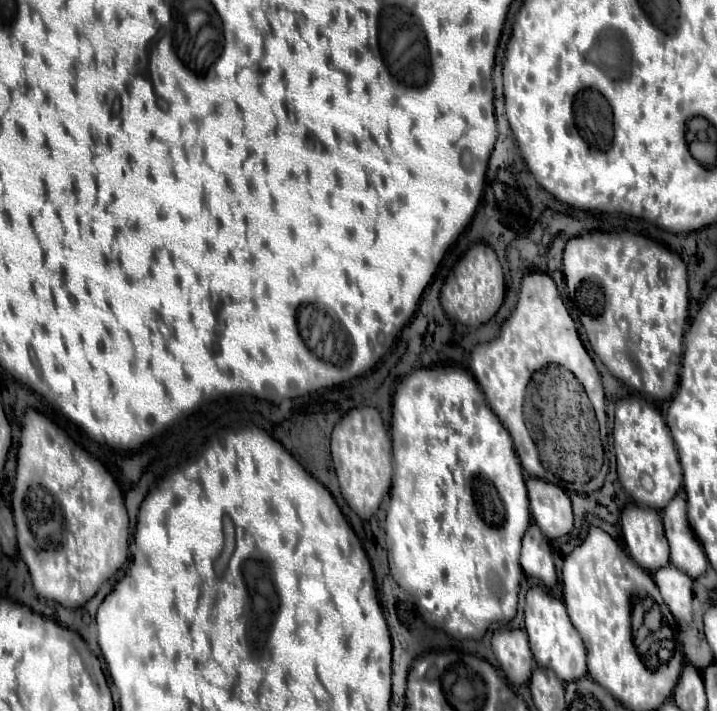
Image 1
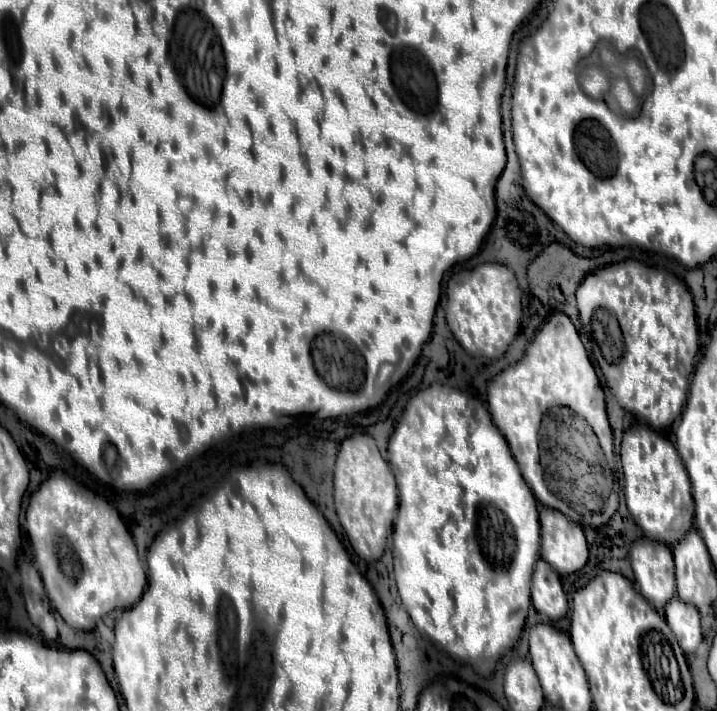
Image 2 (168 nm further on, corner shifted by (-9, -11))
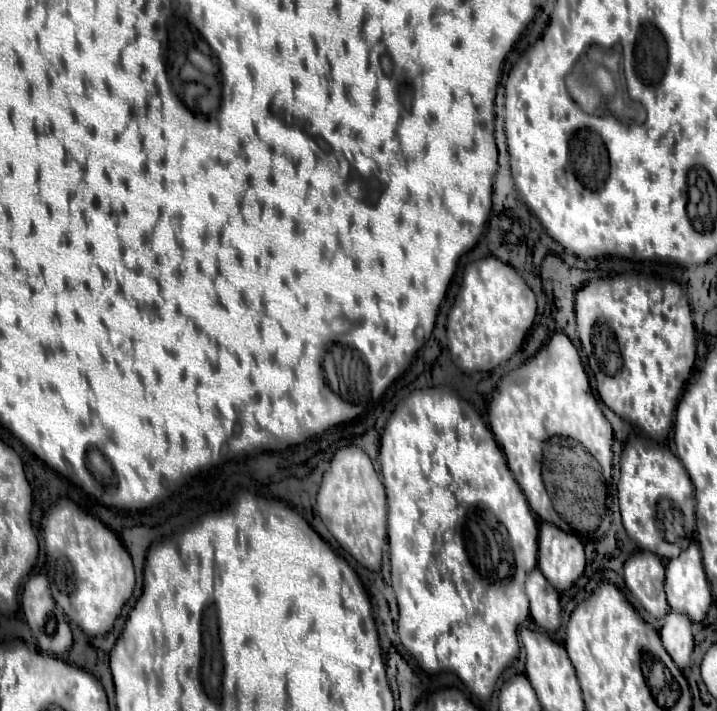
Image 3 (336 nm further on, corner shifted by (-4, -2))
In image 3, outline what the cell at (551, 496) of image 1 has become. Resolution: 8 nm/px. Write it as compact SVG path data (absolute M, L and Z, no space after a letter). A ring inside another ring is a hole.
M542 522L538 534L538 568L546 580L558 590L566 592L582 576L586 566L584 546L574 534Z

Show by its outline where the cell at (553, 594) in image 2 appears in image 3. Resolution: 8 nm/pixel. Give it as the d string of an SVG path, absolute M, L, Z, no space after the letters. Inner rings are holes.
M538 568L526 580L526 594L530 598L532 620L546 632L556 632L560 628L560 598Z

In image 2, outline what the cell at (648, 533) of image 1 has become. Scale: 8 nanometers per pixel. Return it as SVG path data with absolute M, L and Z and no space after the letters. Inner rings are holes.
M641 537L631 545L629 561L637 589L655 609L661 611L675 595L675 565L671 559L671 547L651 543L651 539Z

